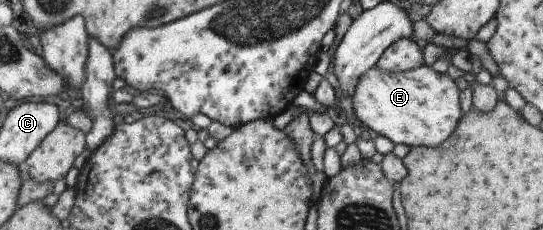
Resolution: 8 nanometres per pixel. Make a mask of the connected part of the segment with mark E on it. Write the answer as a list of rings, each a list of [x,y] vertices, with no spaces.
[[[423,65],[404,72],[388,72],[375,66],[357,78],[352,89],[351,109],[362,126],[386,137],[394,145],[431,147],[445,141],[455,129],[461,111],[453,80]]]

